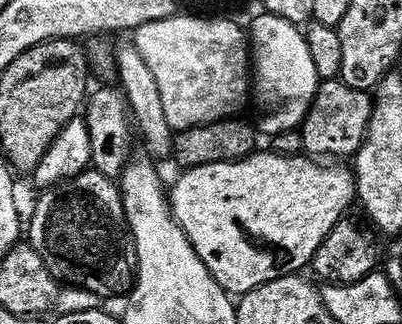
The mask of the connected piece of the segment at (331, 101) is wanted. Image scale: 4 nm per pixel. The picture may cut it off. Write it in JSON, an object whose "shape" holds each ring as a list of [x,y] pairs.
{"shape":[[[340,78],[323,80],[317,86],[312,103],[299,125],[302,137],[303,150],[312,157],[324,157],[320,155],[348,155],[355,156],[356,150],[362,145],[364,134],[368,131],[368,122],[372,112],[372,95],[362,89],[354,89],[346,85]]]}

